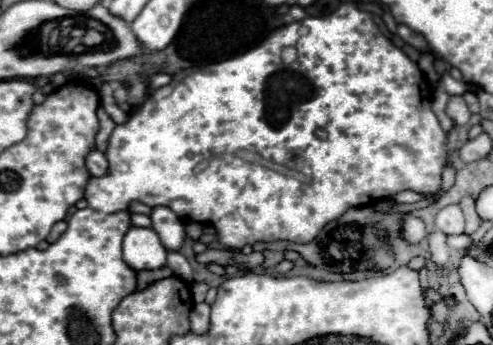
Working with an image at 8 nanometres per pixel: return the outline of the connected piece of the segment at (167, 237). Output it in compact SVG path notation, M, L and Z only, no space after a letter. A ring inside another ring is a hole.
M155 206L151 212L151 220L153 220L153 230L159 234L163 246L167 250L179 250L185 238L183 220L167 206Z

